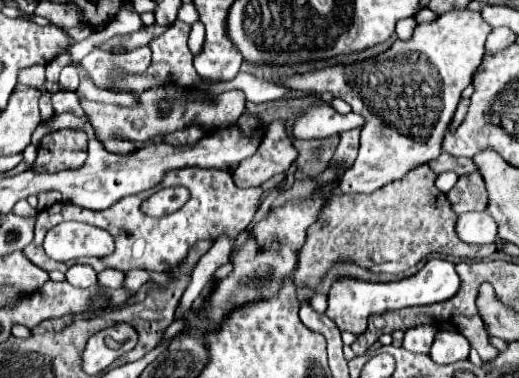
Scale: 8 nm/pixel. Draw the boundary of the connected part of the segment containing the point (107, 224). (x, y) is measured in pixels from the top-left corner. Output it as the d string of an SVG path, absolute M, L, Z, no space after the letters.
M184 167L184 169L170 169L164 179L160 181L160 187L174 187L182 185L190 191L190 199L184 207L180 207L176 213L152 219L140 211L140 203L152 195L152 193L138 193L132 197L122 197L116 201L116 205L104 209L104 211L92 211L92 209L80 209L78 205L70 203L56 203L44 211L38 213L36 217L36 229L34 229L34 241L24 249L22 253L40 269L46 272L59 270L62 273L70 268L70 264L55 262L44 253L44 235L50 227L54 227L60 221L86 221L102 229L108 229L112 237L118 237L116 249L112 255L104 259L96 259L93 269L96 273L104 269L118 269L122 273L128 273L128 269L144 269L144 271L164 271L176 269L176 265L184 265L184 257L188 257L188 249L196 241L216 241L220 235L226 237L236 237L240 231L244 231L252 217L254 217L254 205L258 203L262 189L260 187L250 187L250 189L240 189L234 185L232 175L228 171L220 169L200 169L200 167Z

